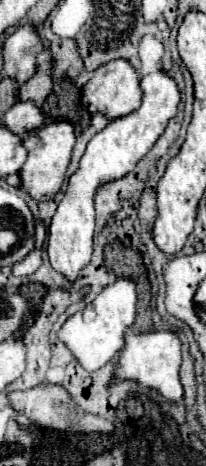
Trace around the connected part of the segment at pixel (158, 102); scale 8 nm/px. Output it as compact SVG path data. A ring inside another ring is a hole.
M158 70L148 74L140 82L144 98L138 110L128 116L112 120L102 132L98 132L90 142L80 160L80 168L76 174L70 176L68 190L58 204L56 214L50 222L50 236L48 236L48 256L50 264L56 272L64 274L70 282L76 280L78 272L90 262L92 256L92 234L94 234L94 192L102 182L116 180L126 176L140 158L148 154L148 150L156 144L156 140L164 134L168 122L176 116L180 104L180 90L176 80Z

